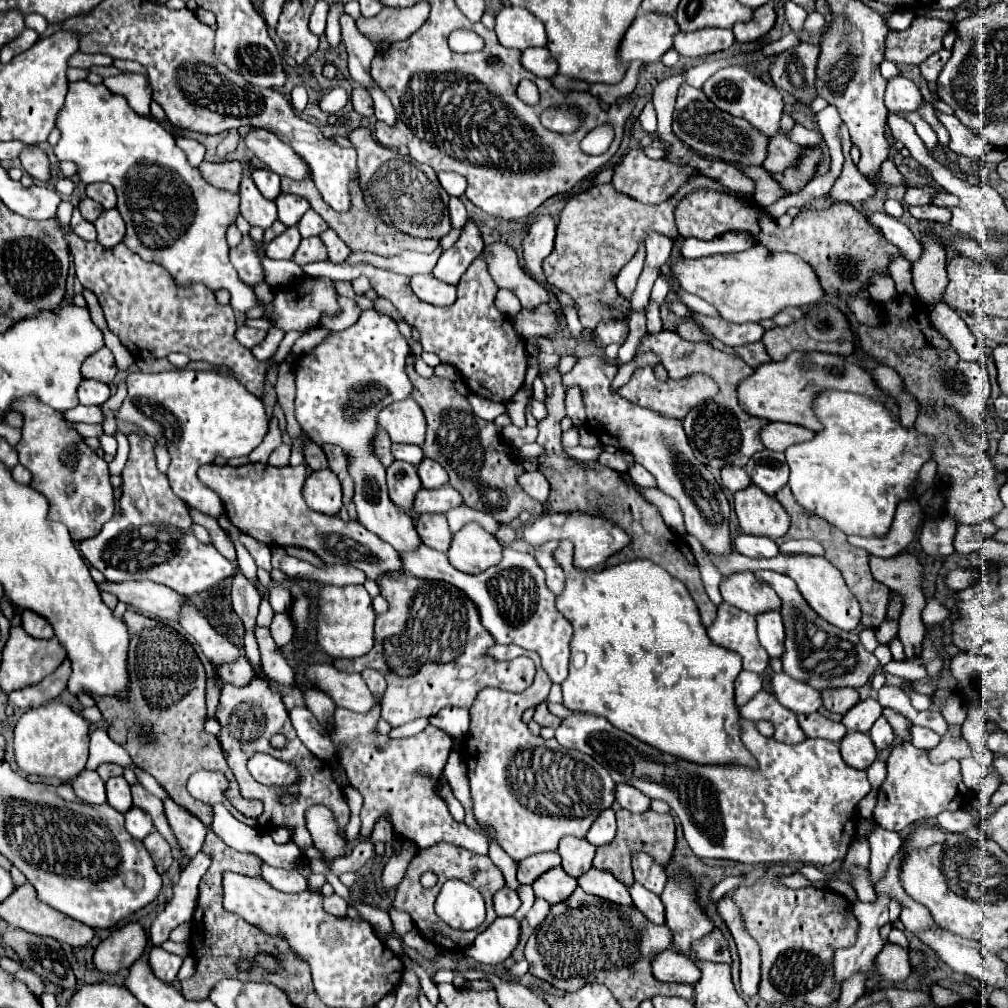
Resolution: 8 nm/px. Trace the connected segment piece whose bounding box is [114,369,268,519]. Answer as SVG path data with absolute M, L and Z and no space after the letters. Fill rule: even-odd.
M134 371L126 377L128 395L122 401L120 409L114 411L114 417L118 421L128 421L136 427L140 427L154 443L160 443L170 453L170 467L168 467L168 479L172 485L172 491L190 503L194 509L210 515L220 517L224 513L224 507L220 503L220 497L214 491L208 491L196 477L196 469L206 463L214 463L216 457L240 457L250 455L268 433L268 415L264 411L262 401L246 391L238 381L222 377L212 371L162 371L162 373L142 373Z

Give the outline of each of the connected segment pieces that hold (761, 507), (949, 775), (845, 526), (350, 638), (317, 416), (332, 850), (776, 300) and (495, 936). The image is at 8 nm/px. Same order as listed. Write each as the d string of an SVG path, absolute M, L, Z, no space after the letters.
M756 485L734 495L734 511L740 527L748 535L764 535L778 539L788 533L790 517L776 497L766 495Z
M910 741L892 747L886 765L888 765L888 777L878 791L880 801L876 803L874 809L874 821L888 831L900 833L902 829L920 819L936 817L938 813L952 807L954 797L962 789L962 775L958 761L932 763L928 759L928 751L914 747Z
M824 391L816 397L814 411L824 429L818 431L812 441L798 443L786 449L786 461L790 467L788 487L792 489L796 501L806 511L842 529L846 535L886 535L892 525L896 505L902 499L912 497L910 487L914 485L920 467L928 459L932 459L928 445L930 439L916 429L904 429L882 403L858 393Z
M322 585L316 601L316 643L332 659L354 659L368 653L374 645L374 609L372 599L362 585Z
M374 309L362 311L360 319L344 329L344 331L332 331L328 335L328 341L322 341L316 349L302 355L294 365L296 375L296 419L304 433L316 443L316 445L338 445L344 455L348 457L348 473L354 481L354 505L358 511L358 521L382 537L386 543L394 545L400 551L412 551L420 545L420 537L414 529L412 517L398 509L398 505L392 505L392 499L388 497L386 487L386 467L380 463L380 459L374 453L374 439L378 431L378 413L390 405L392 401L402 401L410 397L412 383L406 373L406 357L410 355L408 339L398 331L396 321L392 321L388 315L382 315Z
M312 807L306 813L306 827L312 833L314 847L322 849L326 859L346 853L346 841L338 835L336 821L326 807Z
M754 245L742 253L712 255L700 259L682 259L672 265L686 293L698 295L718 309L732 323L750 323L772 319L786 307L812 307L822 301L820 279L806 261L792 253L768 253L764 245Z
M496 917L494 923L482 931L468 949L464 949L464 955L480 963L498 965L512 955L518 941L520 923L514 917Z

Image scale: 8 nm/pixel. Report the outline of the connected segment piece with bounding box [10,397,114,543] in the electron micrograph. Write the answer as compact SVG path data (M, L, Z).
M20 397L10 409L24 417L22 439L16 445L16 451L20 463L32 473L30 487L40 491L50 503L48 519L64 523L74 543L100 533L102 525L114 515L114 489L110 485L108 463L84 443L84 437L72 423L62 419L62 411L36 401L36 397Z

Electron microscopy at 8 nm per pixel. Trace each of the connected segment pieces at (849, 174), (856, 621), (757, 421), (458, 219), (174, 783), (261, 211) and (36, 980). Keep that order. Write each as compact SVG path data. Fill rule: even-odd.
M844 123L840 125L840 141L842 141L842 153L844 153L844 169L830 191L830 201L832 203L850 203L850 205L862 203L876 193L876 187L870 185L866 181L866 177L860 175L856 165L852 163L852 159L850 159L852 141L850 141L850 135L848 135L848 129Z
M732 553L732 557L724 559L724 557L712 557L710 559L718 565L722 575L728 575L736 569L772 569L778 573L784 573L788 577L792 577L802 593L804 599L808 599L808 605L816 611L816 615L824 621L828 621L830 625L836 625L838 629L844 631L854 631L860 625L860 605L856 601L856 597L848 591L840 571L826 561L824 557L812 557L812 555L778 555L772 559L748 559L742 553Z
M660 331L656 335L642 337L638 351L658 353L662 357L662 365L668 369L670 379L682 379L682 377L702 373L716 381L718 395L696 405L682 421L690 447L692 447L694 455L698 457L698 461L702 461L704 465L714 467L714 469L722 469L724 465L744 467L756 451L766 449L764 443L760 441L760 429L764 429L764 425L768 425L768 421L764 421L762 417L752 417L750 413L744 413L744 409L740 409L740 403L736 397L736 385L740 385L740 379L750 377L754 373L754 367L746 365L744 359L740 359L738 355L730 355L730 353L712 349L706 343L690 343L672 331Z
M450 197L450 219L452 219L452 227L462 227L466 221L468 221L468 215L466 215L466 207L462 205L462 201L458 197Z
M134 611L124 613L124 623L130 629L130 651L128 651L128 669L130 669L130 697L120 701L116 697L94 697L98 703L98 709L108 721L108 735L112 741L116 741L120 747L128 751L132 761L148 771L164 789L166 793L186 811L196 815L202 823L210 825L212 821L212 807L194 799L186 791L186 781L190 773L194 771L222 771L228 773L230 769L226 767L224 753L218 745L218 739L210 733L204 731L202 721L206 715L206 671L204 665L200 663L198 655L194 653L194 647L190 641L184 641L186 637L178 633L174 627L164 625L160 621L152 621L150 617L144 617ZM144 733L154 733L156 741L146 743Z
M250 171L242 175L238 195L240 195L240 213L252 227L268 229L278 219L276 203L262 197L262 193L256 189L250 177Z
M22 969L22 971L18 971L18 973L14 973L16 975L16 979L20 979L20 981L24 981L26 985L28 985L28 989L34 993L34 995L42 995L44 993L44 981L36 975L36 973L32 973L30 969Z

